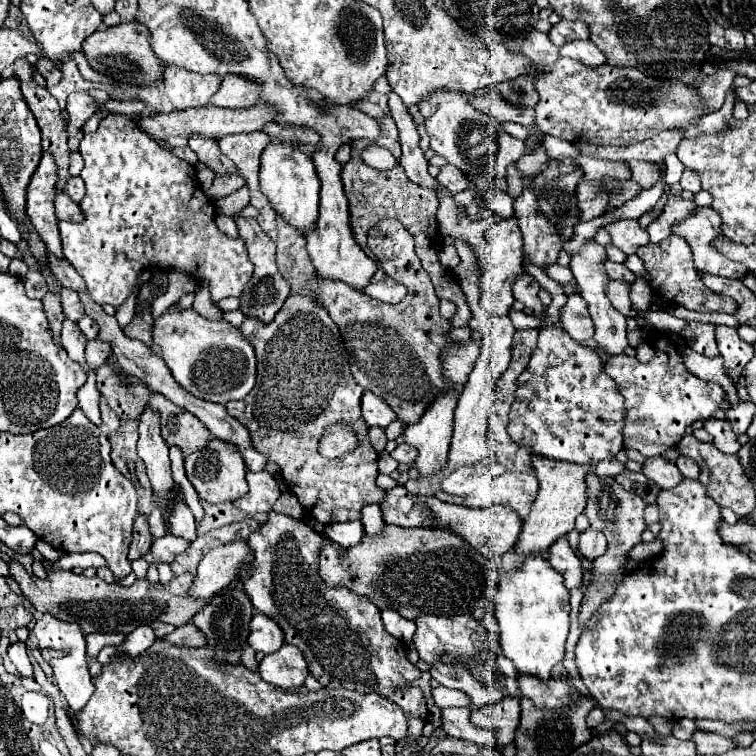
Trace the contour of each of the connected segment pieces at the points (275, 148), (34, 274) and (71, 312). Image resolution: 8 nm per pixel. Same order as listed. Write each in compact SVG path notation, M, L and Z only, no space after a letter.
M273 139L263 149L261 165L259 165L259 181L261 181L261 191L271 201L271 207L287 223L291 223L301 233L307 233L307 229L313 229L317 219L317 209L319 209L321 181L317 177L311 157L299 149L297 141Z
M29 270L21 280L24 283L27 296L32 299L42 299L48 291L46 278L38 271Z
M61 289L61 305L63 305L63 311L65 315L71 319L71 321L79 321L85 311L83 311L83 303L77 295L77 291L71 291L71 289Z

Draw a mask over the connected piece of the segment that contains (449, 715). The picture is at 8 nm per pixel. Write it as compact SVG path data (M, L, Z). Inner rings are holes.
M447 707L441 711L443 717L443 731L451 737L457 737L457 739L467 739L467 741L473 741L473 743L481 743L481 745L487 745L487 747L495 747L495 737L491 735L491 731L483 731L483 729L477 729L475 725L471 725L469 721L469 707Z

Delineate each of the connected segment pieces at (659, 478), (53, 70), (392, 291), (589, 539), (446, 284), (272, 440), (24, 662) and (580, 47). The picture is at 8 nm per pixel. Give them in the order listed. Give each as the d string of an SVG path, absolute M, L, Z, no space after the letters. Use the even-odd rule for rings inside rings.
M655 457L655 459L647 459L643 465L643 473L653 479L661 489L673 489L683 481L681 471L675 467L675 463L663 459L663 457Z
M39 57L39 61L35 63L35 71L37 73L41 73L45 78L53 78L53 79L45 79L46 87L51 88L59 83L61 80L61 72L58 70L47 57Z
M377 273L371 277L371 283L367 287L369 297L385 303L399 303L405 293L399 293L399 283L395 281L377 281Z
M589 527L579 537L579 551L581 551L583 557L587 557L591 561L601 557L607 551L607 539L605 539L605 535L601 531L595 531L595 529Z
M385 117L381 121L381 127L385 131L385 137L379 137L375 141L369 141L369 139L359 139L353 143L353 149L351 149L351 159L357 161L357 163L347 163L341 171L341 179L343 179L343 185L345 185L345 195L349 199L349 211L351 211L351 229L355 233L355 239L361 243L361 247L367 245L367 231L377 225L379 221L383 219L397 219L403 223L403 227L411 233L411 237L415 239L415 253L417 257L423 261L423 269L429 271L431 275L431 281L435 285L435 293L439 299L449 299L453 301L455 305L463 303L465 301L465 295L459 287L459 283L455 281L455 275L453 271L445 269L441 263L439 263L439 249L443 247L443 239L437 231L437 219L435 219L435 213L437 213L437 195L433 189L429 187L419 187L415 185L413 181L407 179L404 168L401 165L395 165L393 169L389 171L379 171L379 169L371 169L369 165L365 165L361 161L361 151L369 145L379 144L384 146L385 149L389 149L393 153L393 157L399 161L399 137L397 137L397 127L395 127L395 121L391 117Z
M291 295L271 323L247 317L241 325L241 331L245 339L253 345L257 355L257 383L243 401L227 403L229 415L249 429L251 443L255 445L255 449L265 453L269 461L279 465L281 477L287 483L289 491L299 499L301 507L307 513L319 519L319 523L329 525L359 519L359 513L365 505L381 503L385 499L385 491L375 485L375 479L379 475L377 453L369 443L369 427L367 423L363 423L359 409L363 387L355 383L349 371L349 355L345 353L345 345L337 325L325 323L325 309L319 307L319 303L315 303L313 299ZM335 423L345 423L355 431L357 447L351 453L345 453L343 457L327 459L319 453L319 443L323 431Z
M21 641L13 643L9 647L9 659L11 659L11 663L15 665L15 669L21 677L33 677L33 667L31 667L31 661L27 657L25 643L21 643Z
M581 39L569 41L569 43L565 43L561 47L559 53L561 53L561 57L579 59L581 63L587 63L587 65L599 65L599 63L605 61L605 55L589 39L585 39L585 41L581 41Z

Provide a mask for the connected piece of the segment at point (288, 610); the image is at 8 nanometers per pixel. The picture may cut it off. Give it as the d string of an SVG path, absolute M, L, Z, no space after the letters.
M271 511L267 523L263 523L263 527L259 527L259 531L255 531L255 533L249 537L249 549L251 549L253 561L251 561L251 565L243 565L243 567L241 567L243 571L239 571L239 577L241 577L241 581L243 581L243 587L245 587L245 591L247 591L249 599L251 599L251 603L253 603L253 607L255 607L257 611L261 611L263 615L271 617L271 619L281 627L281 631L285 633L285 643L295 645L295 647L299 647L299 649L303 651L305 661L307 661L307 665L309 665L309 673L311 673L323 687L327 687L327 689L339 689L339 687L343 687L343 689L355 689L355 691L359 691L359 693L379 693L379 695L383 695L383 697L393 697L393 703L397 703L397 705L405 711L405 717L408 721L407 737L399 742L404 742L405 746L409 747L413 745L413 743L417 741L417 737L421 735L421 729L423 729L425 719L427 719L427 701L425 701L425 697L423 697L421 687L407 687L407 681L419 679L421 673L419 673L419 669L417 669L415 665L411 665L411 663L407 661L405 643L399 641L399 639L395 639L393 635L389 635L389 633L385 631L385 627L383 627L383 623L381 623L381 617L379 617L379 609L377 609L367 597L355 595L353 591L349 591L349 589L343 587L343 585L329 587L329 585L321 579L321 575L319 575L319 557L321 557L321 551L323 551L323 545L325 545L325 543L327 543L327 537L319 535L317 531L313 531L313 529L311 529L309 525L305 525L303 521L293 519L293 517L289 517L289 515L283 515L283 513L273 513L273 511Z

